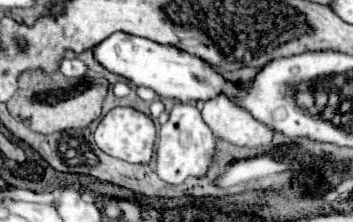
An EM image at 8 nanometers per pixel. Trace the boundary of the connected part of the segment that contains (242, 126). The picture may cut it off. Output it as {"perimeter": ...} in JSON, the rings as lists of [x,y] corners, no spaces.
{"perimeter":[[[224,93],[204,101],[204,123],[218,139],[240,147],[268,145],[274,133]]]}

